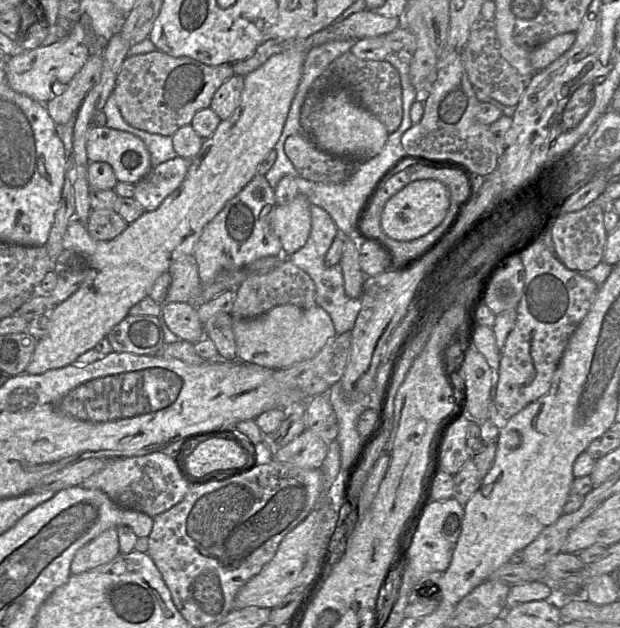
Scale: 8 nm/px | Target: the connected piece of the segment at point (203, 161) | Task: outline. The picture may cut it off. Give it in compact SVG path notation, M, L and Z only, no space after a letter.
M287 50L285 52L275 54L271 56L258 69L244 77L244 89L242 91L238 107L228 119L221 120L217 130L211 137L203 141L202 148L200 149L198 154L191 160L189 169L180 186L173 193L171 193L156 210L144 212L143 215L140 216L136 221L130 223L125 229L125 231L123 231L119 236L110 241L99 241L93 239L87 230L86 224L81 223L76 218L71 220L63 237L63 248L78 249L90 255L91 269L87 274L85 280L81 284L80 288L73 295L71 295L63 302L57 304L48 314L43 314L49 316L49 330L45 336L38 339L32 359L27 366L25 373L29 375L39 375L52 369L58 369L73 364L79 356L91 349L94 349L97 343L99 343L103 338L105 338L117 324L119 324L124 318L126 318L126 316L129 314L129 310L134 305L136 305L138 302L140 302L150 294L155 281L162 274L168 272L173 262L183 256L193 255L194 249L199 241L204 227L224 208L228 201L234 198L254 178L254 176L257 174L257 168L260 163L265 159L265 157L269 154L271 150L275 149L275 146L282 134L284 125L286 123L292 101L296 95L302 77L303 66L307 54L308 53L304 52L303 50Z

